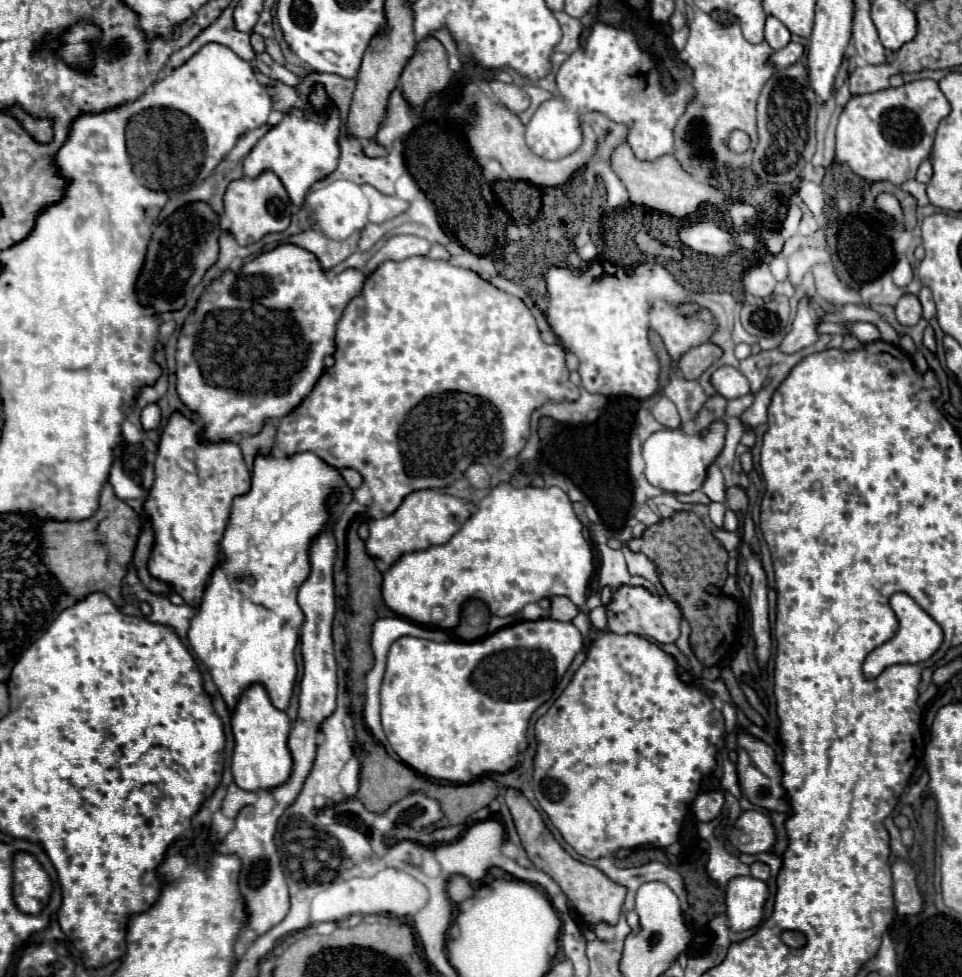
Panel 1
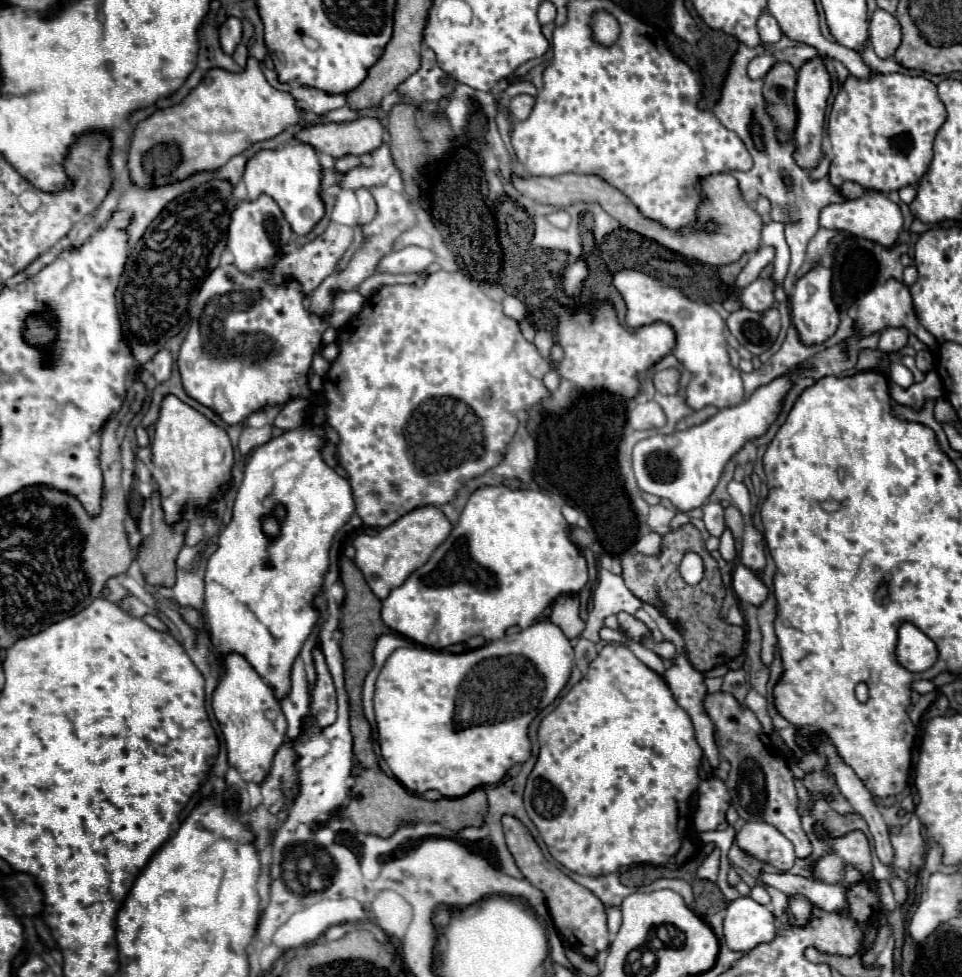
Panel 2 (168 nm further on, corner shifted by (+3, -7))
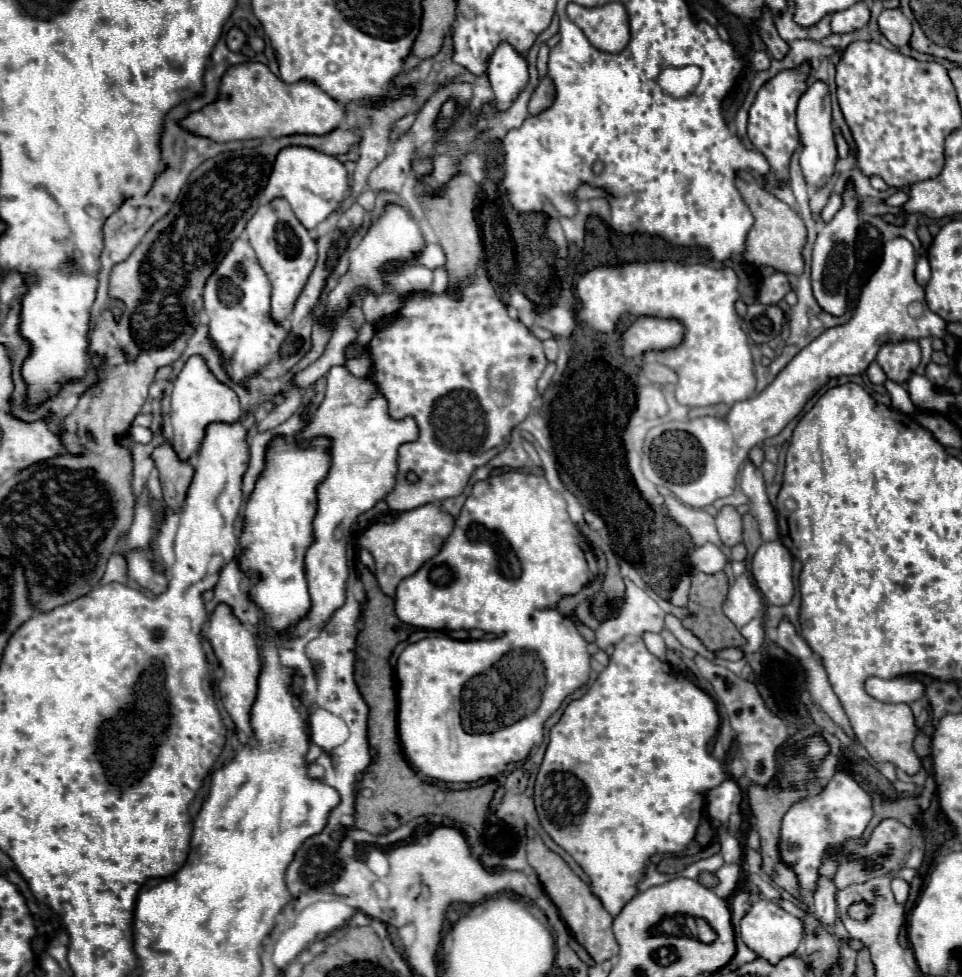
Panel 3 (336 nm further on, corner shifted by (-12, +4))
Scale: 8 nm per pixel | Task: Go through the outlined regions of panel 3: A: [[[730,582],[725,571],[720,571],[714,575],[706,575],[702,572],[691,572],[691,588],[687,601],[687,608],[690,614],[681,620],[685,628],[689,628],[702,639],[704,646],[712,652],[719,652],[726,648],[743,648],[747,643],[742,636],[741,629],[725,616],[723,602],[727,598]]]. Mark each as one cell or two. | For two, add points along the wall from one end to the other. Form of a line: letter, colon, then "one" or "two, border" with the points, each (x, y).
A: one

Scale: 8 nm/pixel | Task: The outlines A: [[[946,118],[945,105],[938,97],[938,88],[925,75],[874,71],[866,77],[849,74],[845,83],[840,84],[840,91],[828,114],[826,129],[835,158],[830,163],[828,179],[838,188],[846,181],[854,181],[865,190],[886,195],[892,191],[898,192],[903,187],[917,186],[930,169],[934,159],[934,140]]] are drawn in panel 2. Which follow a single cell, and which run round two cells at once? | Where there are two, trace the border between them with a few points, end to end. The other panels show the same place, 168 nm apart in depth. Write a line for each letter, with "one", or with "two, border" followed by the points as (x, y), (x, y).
A: one

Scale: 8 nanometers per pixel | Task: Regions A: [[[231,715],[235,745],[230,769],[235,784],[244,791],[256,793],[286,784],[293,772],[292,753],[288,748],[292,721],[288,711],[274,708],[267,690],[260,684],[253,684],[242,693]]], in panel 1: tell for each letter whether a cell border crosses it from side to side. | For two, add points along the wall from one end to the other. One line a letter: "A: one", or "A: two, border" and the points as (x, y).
A: one

